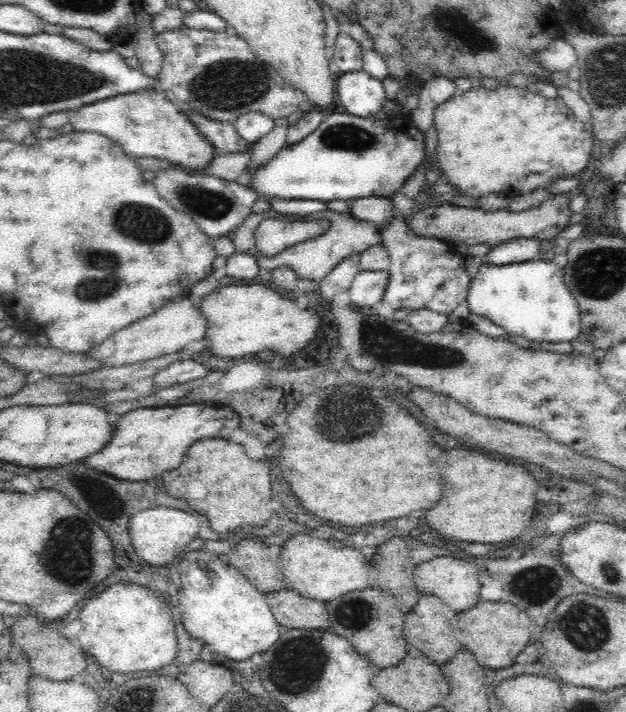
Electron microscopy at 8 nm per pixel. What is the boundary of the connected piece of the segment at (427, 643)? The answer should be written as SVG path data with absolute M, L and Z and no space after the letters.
M418 595L417 602L411 610L406 610L403 635L409 648L421 650L433 663L446 664L456 653L463 650L463 644L454 639L448 644L448 633L451 631L450 623L458 614L443 600L434 595Z

